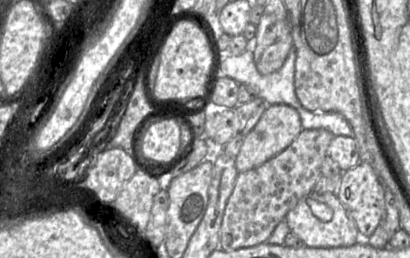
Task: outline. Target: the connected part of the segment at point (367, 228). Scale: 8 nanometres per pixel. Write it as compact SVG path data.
M360 162L344 171L336 192L362 239L368 239L381 224L385 210L385 188L370 164Z

